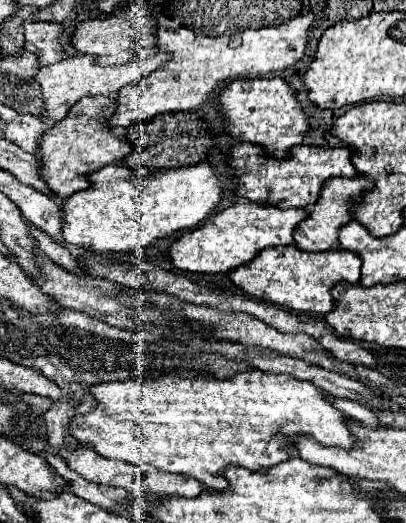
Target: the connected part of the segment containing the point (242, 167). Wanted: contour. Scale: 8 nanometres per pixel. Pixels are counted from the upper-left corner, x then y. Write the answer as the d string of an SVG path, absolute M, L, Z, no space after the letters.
M235 144L229 150L227 164L233 168L233 176L237 178L237 196L243 196L255 204L275 204L279 208L311 208L317 202L321 186L329 178L355 178L357 170L351 164L351 150L347 148L319 148L299 144L291 148L289 158L275 160L265 156L261 146L255 144Z

